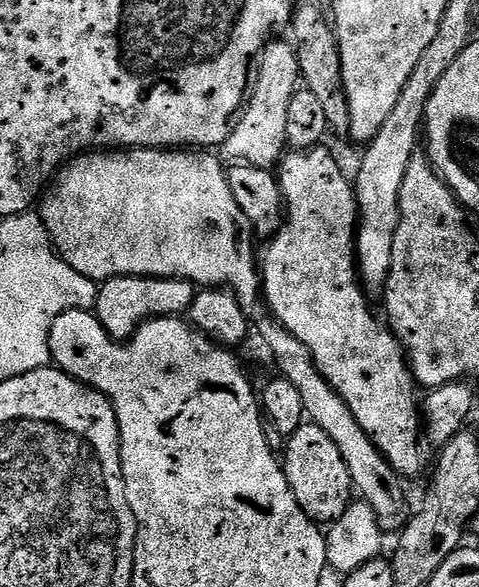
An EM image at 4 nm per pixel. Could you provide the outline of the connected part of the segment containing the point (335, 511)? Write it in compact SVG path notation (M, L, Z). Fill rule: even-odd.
M304 422L291 434L285 441L284 467L288 486L292 486L300 510L304 510L306 517L315 524L329 526L349 510L354 483L348 474L348 466L344 466L340 450L336 450L336 442L332 442L320 426Z

